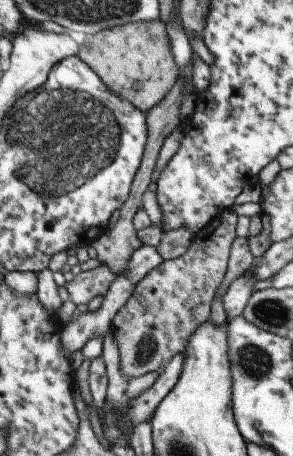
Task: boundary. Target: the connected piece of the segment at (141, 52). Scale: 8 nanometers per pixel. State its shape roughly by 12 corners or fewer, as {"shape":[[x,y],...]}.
{"shape":[[160,19],[86,35],[77,58],[146,113],[176,82]]}

